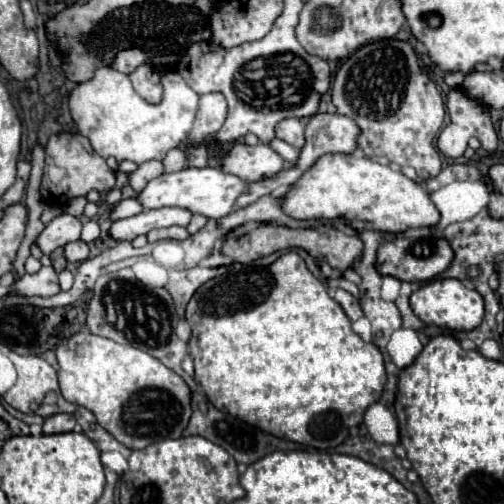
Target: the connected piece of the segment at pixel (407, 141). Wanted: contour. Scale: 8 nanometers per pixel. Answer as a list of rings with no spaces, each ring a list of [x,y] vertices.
[[[385,39],[375,41],[369,45],[363,45],[357,49],[337,71],[333,87],[331,87],[331,99],[337,107],[339,115],[351,117],[357,127],[361,127],[361,135],[357,137],[357,147],[367,157],[383,157],[389,163],[395,163],[399,167],[413,167],[419,177],[433,179],[441,171],[441,155],[435,147],[435,139],[439,129],[443,127],[445,119],[445,103],[441,93],[437,91],[435,83],[421,73],[415,51],[409,43],[399,39]]]

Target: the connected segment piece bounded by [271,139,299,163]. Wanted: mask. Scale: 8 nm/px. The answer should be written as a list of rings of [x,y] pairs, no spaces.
[[[273,139],[273,141],[271,141],[271,147],[273,147],[285,161],[289,161],[289,163],[297,163],[297,159],[299,159],[299,151],[297,151],[295,147],[291,147],[289,143],[285,143],[285,141],[281,141],[281,139]]]

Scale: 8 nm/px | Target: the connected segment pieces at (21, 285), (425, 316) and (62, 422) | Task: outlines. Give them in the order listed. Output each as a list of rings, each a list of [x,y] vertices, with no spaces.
[[[41,267],[37,273],[29,275],[25,273],[13,289],[21,295],[39,295],[39,297],[51,297],[61,291],[59,287],[59,277],[53,267]]]
[[[435,279],[425,283],[411,295],[411,307],[423,323],[451,331],[471,331],[483,319],[483,297],[475,289],[467,289],[459,279]]]
[[[51,415],[47,417],[45,425],[43,425],[43,433],[67,433],[67,431],[73,431],[75,427],[75,417],[73,415]]]

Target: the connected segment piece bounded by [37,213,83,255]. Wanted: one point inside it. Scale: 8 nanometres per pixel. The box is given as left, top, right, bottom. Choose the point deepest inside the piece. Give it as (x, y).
(63, 229)

